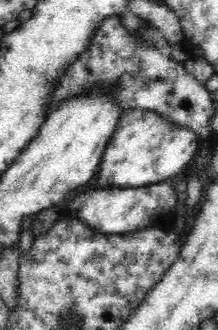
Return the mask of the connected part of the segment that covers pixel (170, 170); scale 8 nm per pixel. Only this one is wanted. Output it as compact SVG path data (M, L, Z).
M136 108L119 119L107 143L100 164L98 185L105 188L138 188L178 175L188 167L198 151L199 136L191 129L179 127L154 111Z

